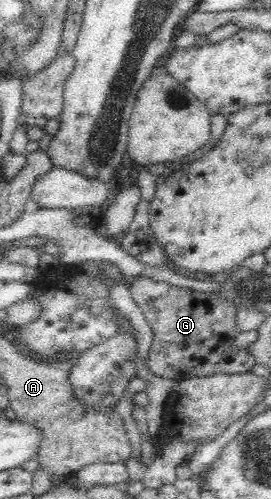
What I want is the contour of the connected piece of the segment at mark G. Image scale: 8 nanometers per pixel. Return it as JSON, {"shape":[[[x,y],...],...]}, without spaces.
{"shape":[[[144,275],[130,279],[129,287],[153,333],[147,364],[155,375],[180,382],[215,371],[242,374],[255,365],[245,347],[231,346],[240,332],[235,328],[236,306],[217,293],[193,291]]]}

